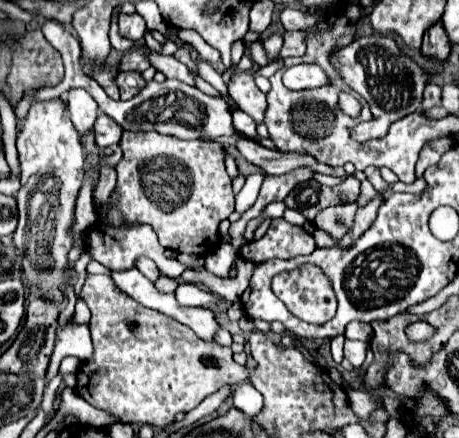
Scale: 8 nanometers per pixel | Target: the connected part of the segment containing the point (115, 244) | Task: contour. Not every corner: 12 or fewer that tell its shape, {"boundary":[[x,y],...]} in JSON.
{"boundary":[[97,208],[99,234],[85,232],[97,262],[131,270],[147,256],[161,274],[179,278],[185,266],[165,256],[147,224],[109,228]]}

